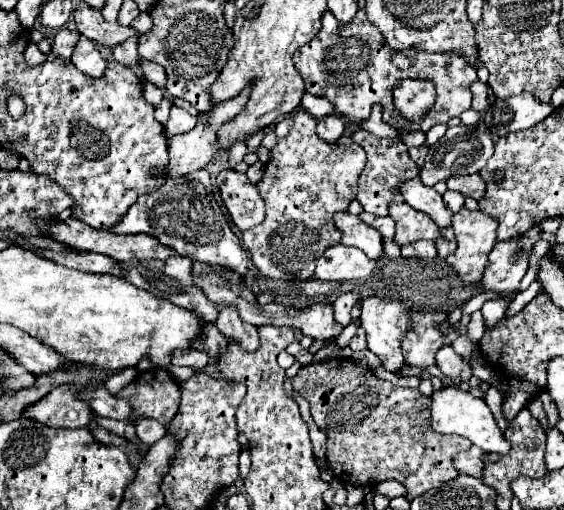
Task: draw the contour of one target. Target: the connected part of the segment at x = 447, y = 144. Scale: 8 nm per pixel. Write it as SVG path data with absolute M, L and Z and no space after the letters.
M454 126L448 128L446 134L438 140L438 164L434 164L430 158L426 160L424 168L420 170L420 180L424 186L434 186L438 180L446 180L450 176L460 176L460 174L476 174L484 168L488 158L494 152L494 144L488 134L480 132L474 126Z

